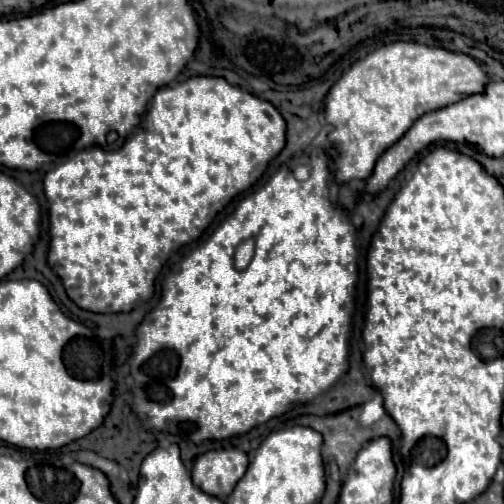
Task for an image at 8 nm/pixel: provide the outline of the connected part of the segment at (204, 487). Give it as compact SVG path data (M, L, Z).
M236 448L210 450L192 466L192 482L206 494L224 500L244 476L248 456Z

